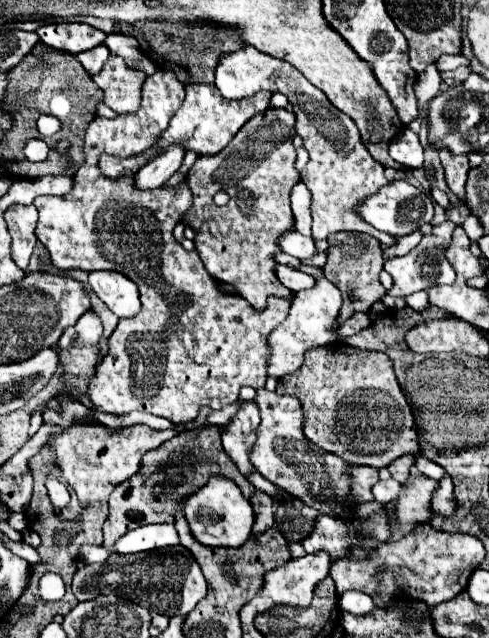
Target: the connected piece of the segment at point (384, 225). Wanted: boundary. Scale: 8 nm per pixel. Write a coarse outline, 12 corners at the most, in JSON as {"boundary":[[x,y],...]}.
{"boundary":[[395,180],[359,206],[377,230],[405,236],[431,222],[433,204]]}

